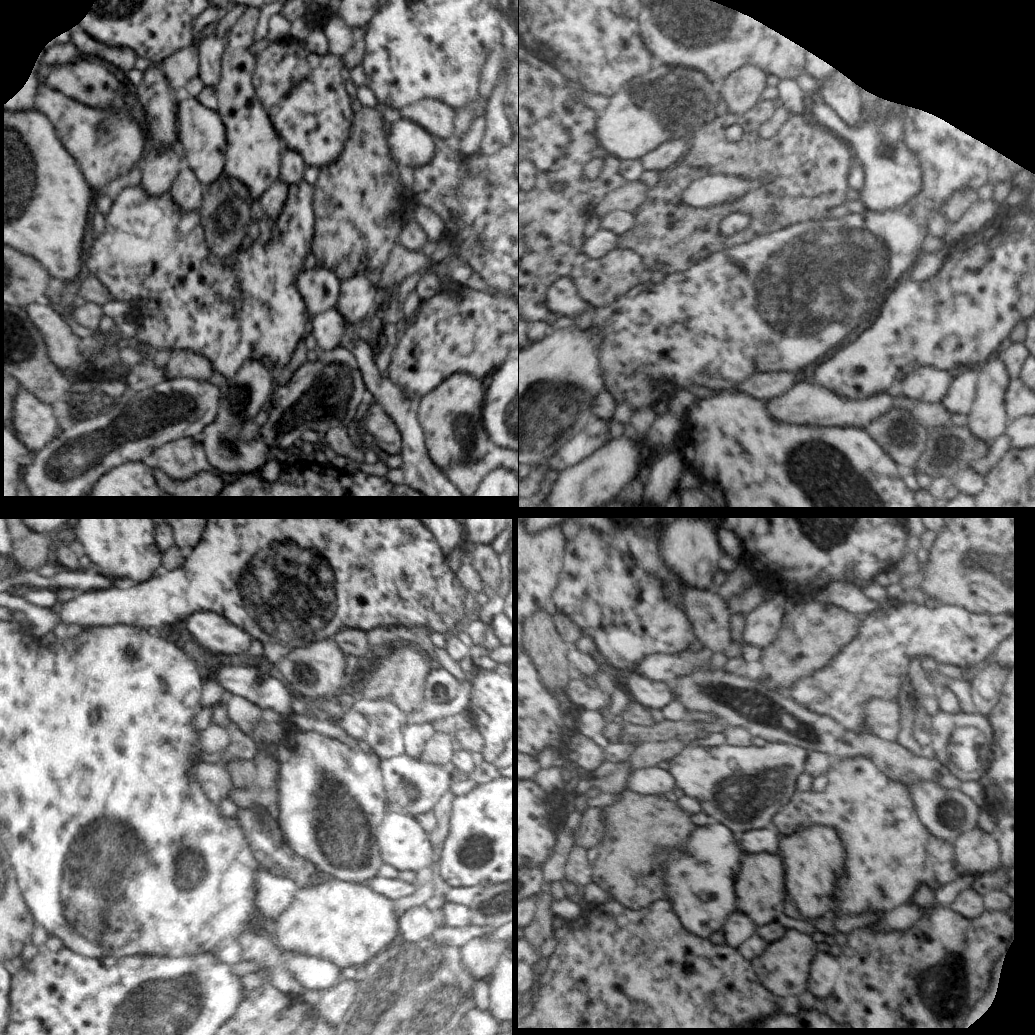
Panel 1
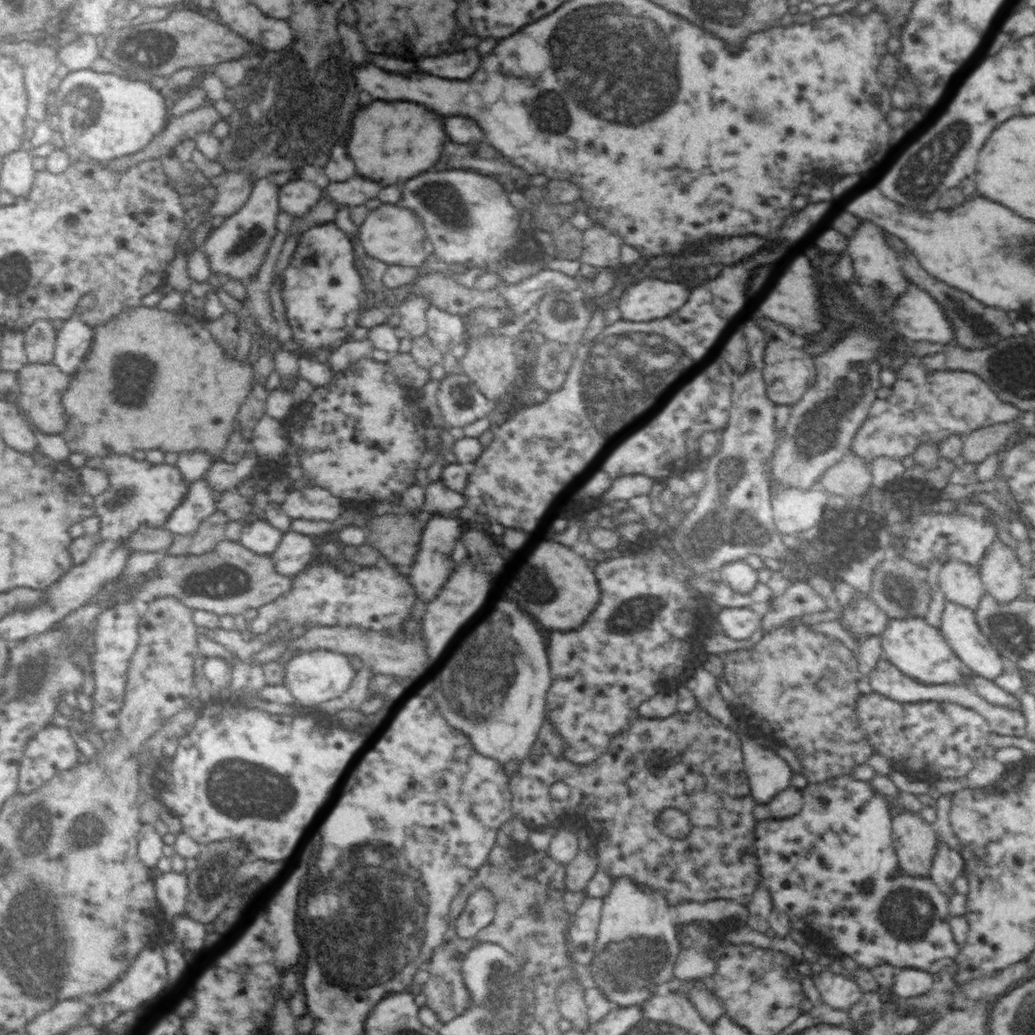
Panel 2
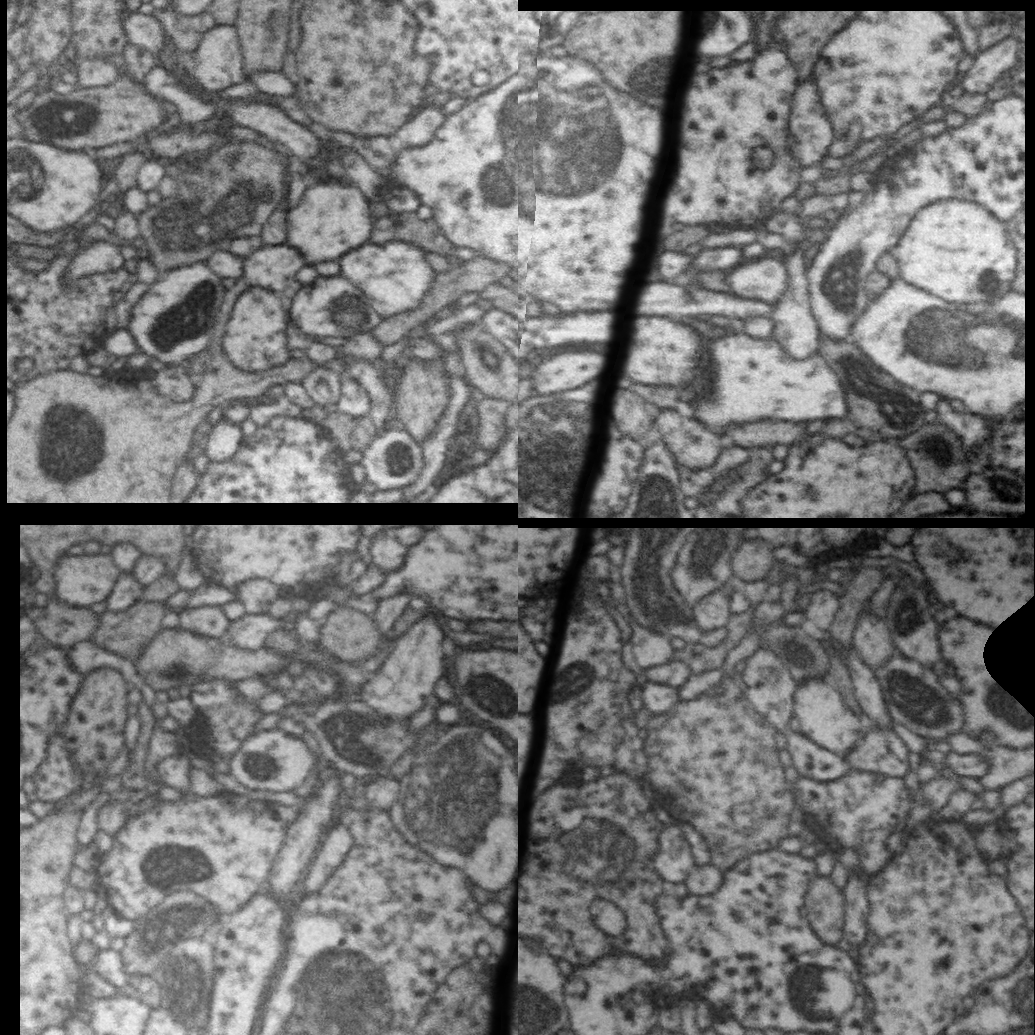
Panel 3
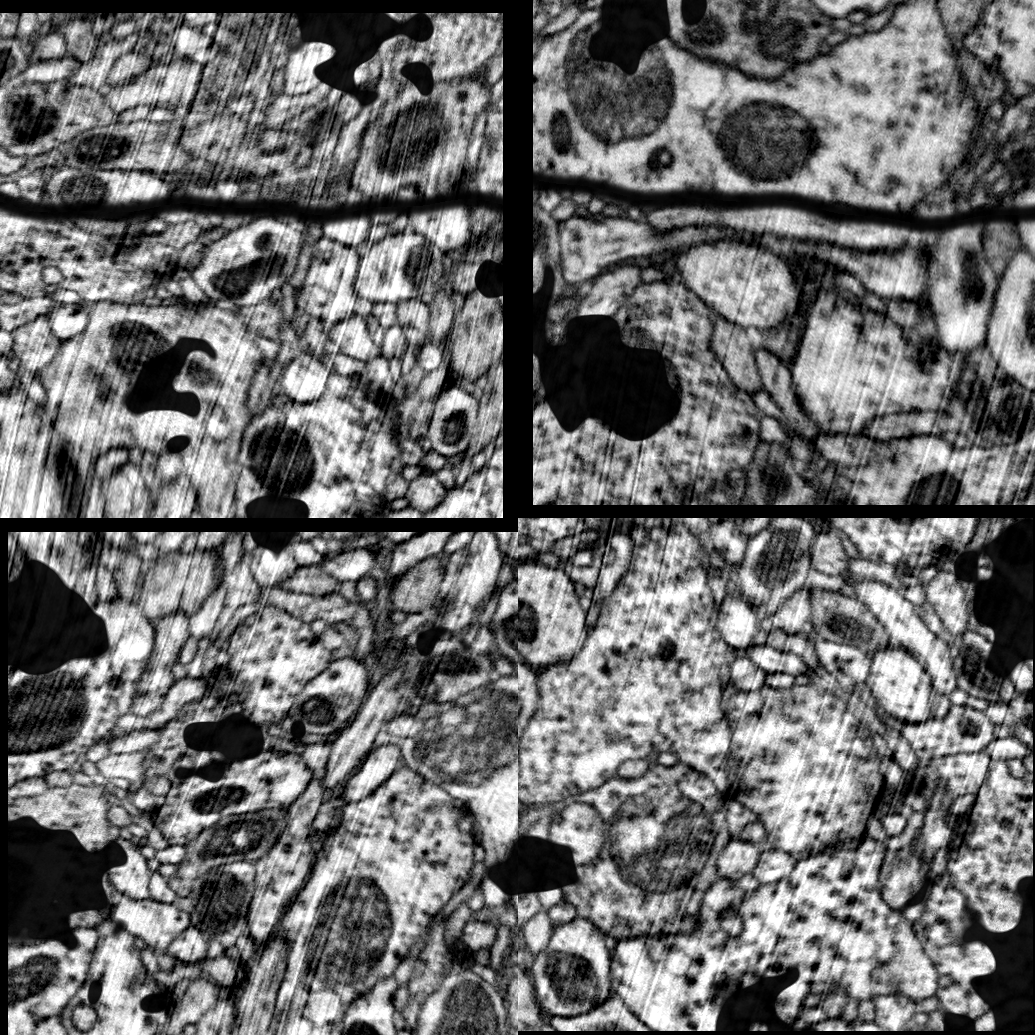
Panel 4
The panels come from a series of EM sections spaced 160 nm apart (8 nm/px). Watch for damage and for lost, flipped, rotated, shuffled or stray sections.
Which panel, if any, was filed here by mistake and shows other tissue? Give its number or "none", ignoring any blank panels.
none

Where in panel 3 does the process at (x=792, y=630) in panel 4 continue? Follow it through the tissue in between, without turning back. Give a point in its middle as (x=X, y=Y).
(x=713, y=614)

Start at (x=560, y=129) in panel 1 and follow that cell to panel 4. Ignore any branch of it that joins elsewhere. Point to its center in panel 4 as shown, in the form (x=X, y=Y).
(x=664, y=832)

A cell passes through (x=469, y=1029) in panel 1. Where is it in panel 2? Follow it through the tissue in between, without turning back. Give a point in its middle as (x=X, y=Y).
(x=181, y=129)

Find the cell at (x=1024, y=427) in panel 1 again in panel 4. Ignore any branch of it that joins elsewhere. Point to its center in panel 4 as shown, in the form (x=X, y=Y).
(x=21, y=983)

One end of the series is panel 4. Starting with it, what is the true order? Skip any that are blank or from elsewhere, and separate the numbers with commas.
4, 3, 2, 1

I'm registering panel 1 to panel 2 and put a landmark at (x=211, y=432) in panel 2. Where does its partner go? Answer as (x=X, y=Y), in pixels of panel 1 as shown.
(x=638, y=792)

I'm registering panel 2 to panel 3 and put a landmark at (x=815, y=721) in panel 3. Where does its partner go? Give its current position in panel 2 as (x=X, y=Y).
(x=900, y=640)

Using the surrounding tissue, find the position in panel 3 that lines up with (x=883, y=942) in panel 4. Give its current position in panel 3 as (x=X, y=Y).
(x=817, y=965)

